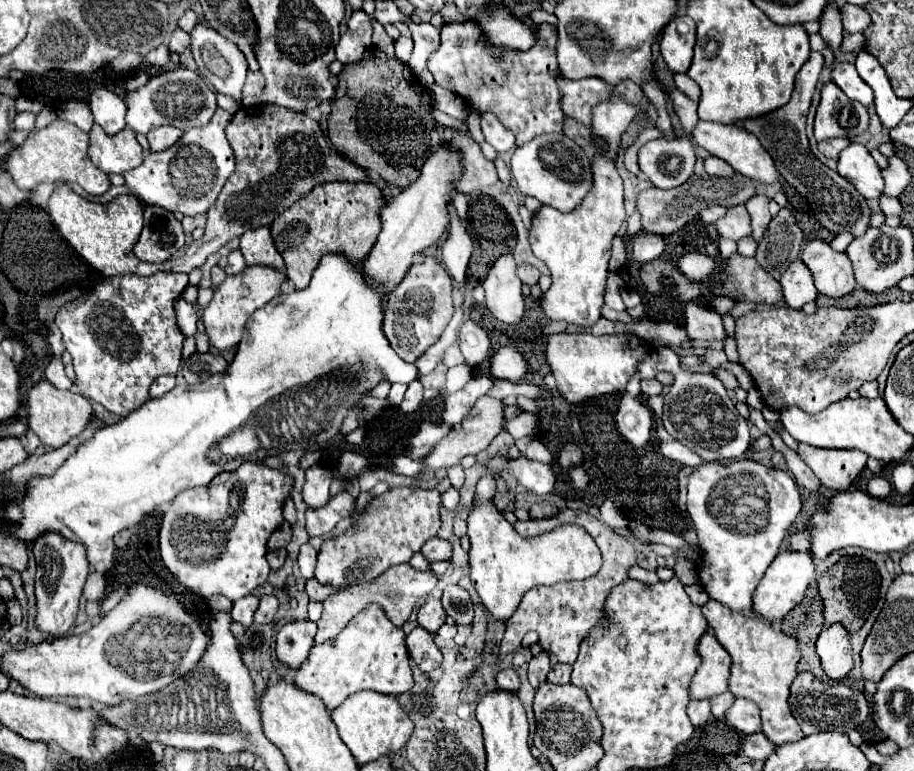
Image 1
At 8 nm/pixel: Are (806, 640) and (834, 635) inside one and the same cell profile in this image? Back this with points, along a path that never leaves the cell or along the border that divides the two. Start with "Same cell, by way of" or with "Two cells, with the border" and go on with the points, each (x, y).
Two cells, with the border (825, 626), (822, 629), (822, 632), (818, 635), (815, 644), (815, 650), (818, 654), (818, 657), (820, 658), (822, 669), (828, 677)

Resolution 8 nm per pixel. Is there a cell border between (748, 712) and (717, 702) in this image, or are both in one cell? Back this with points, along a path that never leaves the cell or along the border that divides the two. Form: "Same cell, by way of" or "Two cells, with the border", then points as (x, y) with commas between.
Two cells, with the border (725, 720), (725, 714), (727, 714), (727, 712), (732, 708), (732, 705), (734, 705), (737, 698)

